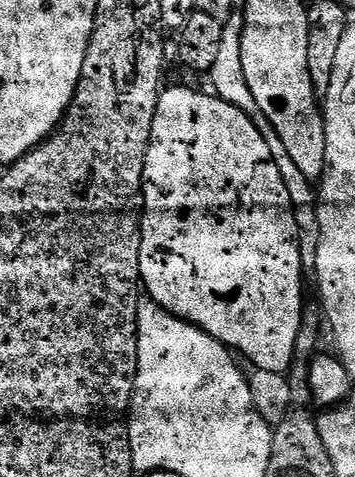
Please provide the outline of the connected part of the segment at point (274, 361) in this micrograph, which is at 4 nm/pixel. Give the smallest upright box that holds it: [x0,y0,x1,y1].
[140,86,306,374]

